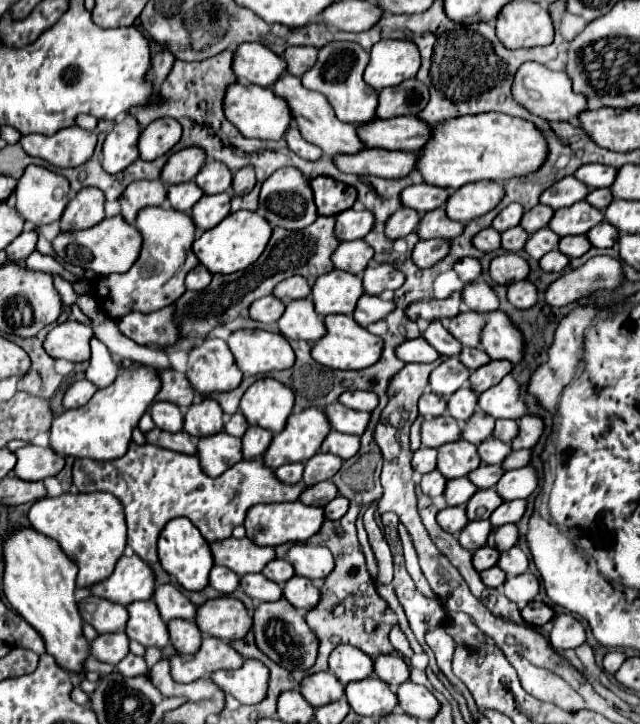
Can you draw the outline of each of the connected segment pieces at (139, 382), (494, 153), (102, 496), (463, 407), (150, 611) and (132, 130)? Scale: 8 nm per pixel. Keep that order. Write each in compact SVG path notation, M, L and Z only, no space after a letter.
M140 365L134 375L118 375L116 381L104 389L98 389L88 405L64 411L52 421L50 447L58 455L70 457L88 457L96 461L120 459L128 451L132 441L132 431L136 429L140 417L154 403L156 393L160 391L160 371L148 365Z
M480 113L440 123L432 129L432 139L418 157L416 169L424 181L456 191L466 183L508 181L538 171L548 157L548 145L540 129L526 119L504 113Z
M62 493L60 497L44 497L36 501L28 513L32 527L38 533L44 533L46 537L54 539L60 549L66 553L70 561L78 565L78 587L92 587L96 581L104 581L112 575L116 561L122 557L126 547L126 519L124 519L124 507L112 493Z
M464 385L460 391L456 391L450 399L448 399L448 413L460 421L460 423L466 423L472 413L476 411L476 399L478 395L470 389L470 385Z
M134 601L126 609L130 613L126 625L126 633L130 639L142 643L144 647L164 649L168 645L168 625L160 617L160 611L154 601Z
M126 115L122 121L118 121L108 133L102 149L102 167L108 173L120 173L130 163L138 159L138 137L140 127L138 121L130 115Z

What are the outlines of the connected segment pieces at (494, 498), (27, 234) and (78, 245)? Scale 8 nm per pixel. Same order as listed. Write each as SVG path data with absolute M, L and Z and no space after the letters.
M480 489L474 493L474 497L468 501L468 519L470 521L480 521L480 519L490 519L492 511L500 507L504 499L494 491L494 489Z
M26 229L22 231L22 235L12 241L6 249L8 253L8 261L20 261L20 259L26 259L30 253L36 251L36 243L38 243L38 233L34 229Z
M118 215L112 219L104 219L98 225L84 231L60 233L54 239L52 247L56 249L58 257L64 263L72 263L82 269L92 269L100 275L110 275L110 273L124 273L128 271L128 267L132 267L132 263L136 263L142 247L142 235L134 225L124 223L124 219Z

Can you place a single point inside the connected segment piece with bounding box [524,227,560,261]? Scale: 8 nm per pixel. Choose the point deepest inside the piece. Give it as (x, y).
(545, 240)

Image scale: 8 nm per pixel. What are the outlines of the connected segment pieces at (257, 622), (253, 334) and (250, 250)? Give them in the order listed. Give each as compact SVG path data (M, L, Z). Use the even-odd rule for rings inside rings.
M284 597L254 609L254 637L258 649L288 671L308 671L316 663L318 639L314 631L310 631L304 615L300 615Z
M260 329L234 331L228 339L228 347L244 375L282 371L296 361L290 343L280 333Z
M242 209L242 211L230 213L214 229L204 231L194 241L194 253L210 273L236 273L252 265L264 253L270 237L272 237L270 223L254 211Z

